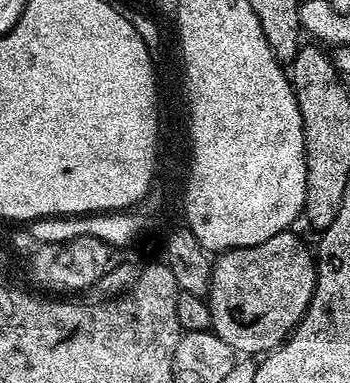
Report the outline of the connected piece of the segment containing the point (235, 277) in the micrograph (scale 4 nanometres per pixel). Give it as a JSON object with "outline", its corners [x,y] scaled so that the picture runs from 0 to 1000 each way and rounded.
{"outline":[[[766,627],[740,642],[631,655],[609,676],[600,723],[594,786],[606,815],[600,838],[606,864],[683,927],[757,930],[771,916],[791,914],[863,838],[874,807],[886,799],[906,739],[903,674],[883,640],[823,642],[823,637],[783,637],[777,627]]]}

